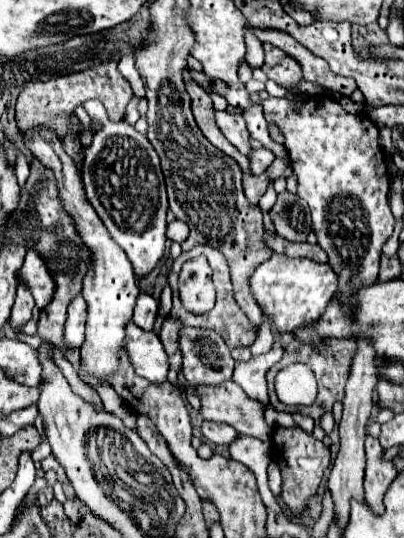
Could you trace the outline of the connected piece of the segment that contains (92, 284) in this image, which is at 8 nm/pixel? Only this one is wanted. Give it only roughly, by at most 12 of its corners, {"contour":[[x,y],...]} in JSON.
{"contour":[[18,128],[54,174],[90,250],[82,366],[118,366],[140,294],[130,260],[92,208],[74,158],[48,128]]}

